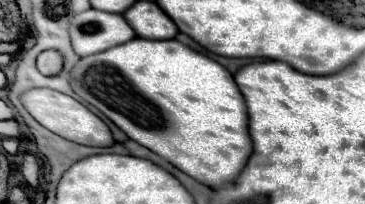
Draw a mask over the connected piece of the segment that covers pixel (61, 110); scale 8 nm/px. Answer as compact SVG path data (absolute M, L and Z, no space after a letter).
M34 88L22 94L22 104L26 106L26 110L42 124L46 126L50 132L72 140L76 144L84 144L84 146L112 146L116 140L108 128L106 122L102 122L94 112L90 112L82 102L78 102L76 98L50 90L50 88Z

